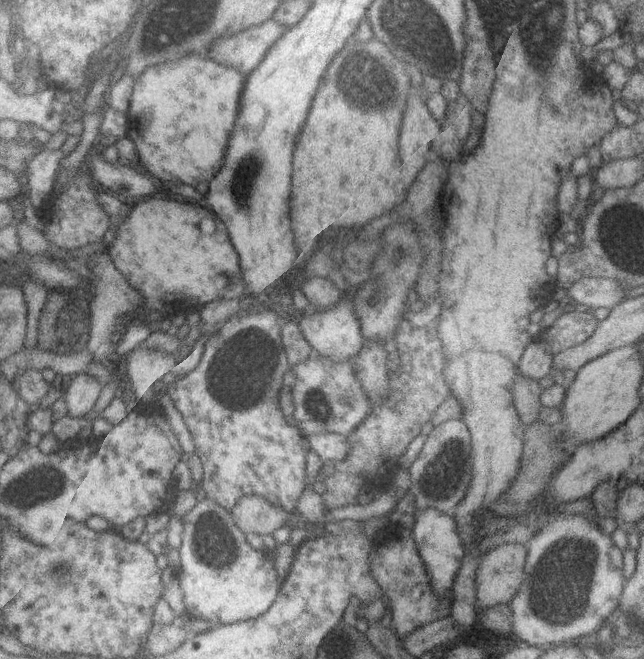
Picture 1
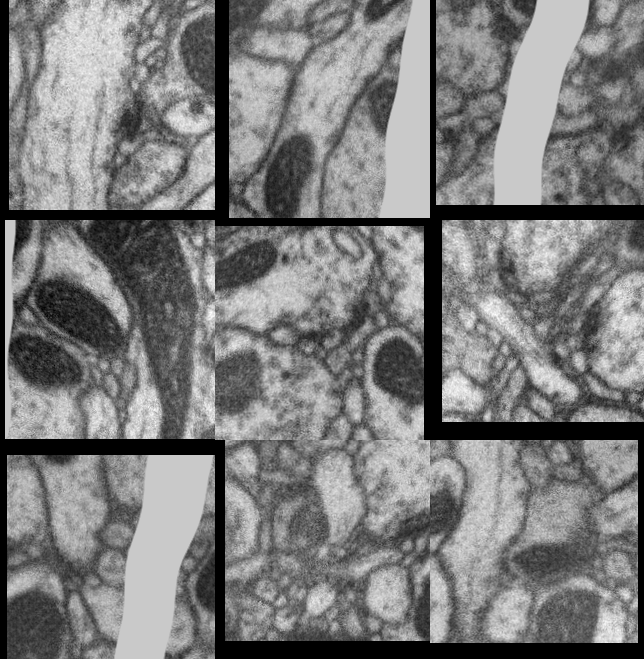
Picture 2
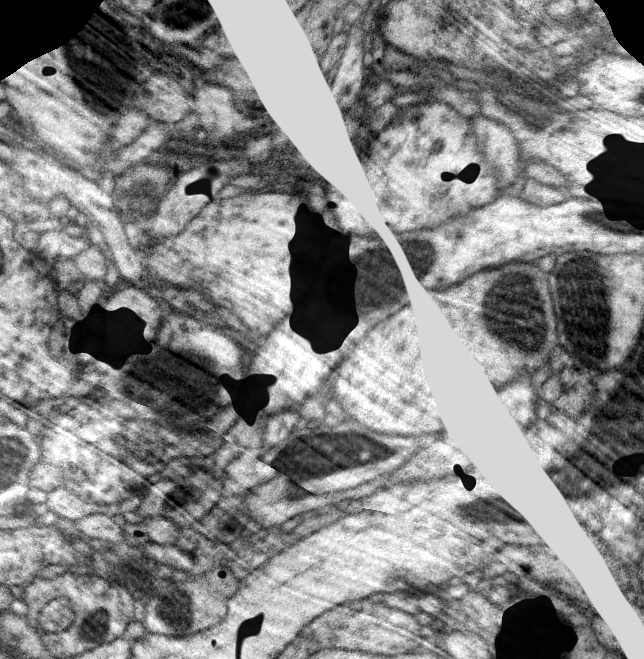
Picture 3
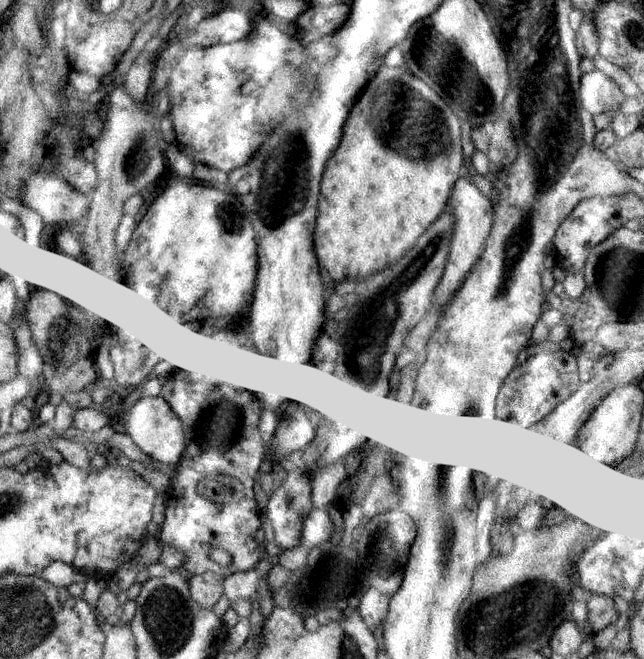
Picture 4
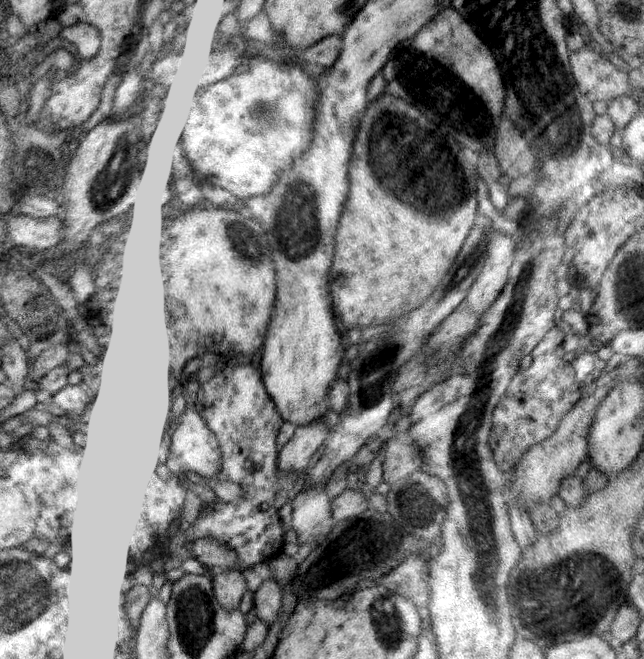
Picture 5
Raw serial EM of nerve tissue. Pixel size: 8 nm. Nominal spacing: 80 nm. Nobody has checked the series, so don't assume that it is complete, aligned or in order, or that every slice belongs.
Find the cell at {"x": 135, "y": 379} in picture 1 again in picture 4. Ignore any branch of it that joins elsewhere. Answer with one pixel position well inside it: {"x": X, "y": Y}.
{"x": 153, "y": 425}

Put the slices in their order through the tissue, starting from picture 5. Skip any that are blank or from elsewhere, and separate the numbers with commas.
5, 4, 3, 2, 1

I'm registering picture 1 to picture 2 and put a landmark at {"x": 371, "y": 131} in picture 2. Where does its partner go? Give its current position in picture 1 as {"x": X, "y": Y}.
{"x": 343, "y": 117}

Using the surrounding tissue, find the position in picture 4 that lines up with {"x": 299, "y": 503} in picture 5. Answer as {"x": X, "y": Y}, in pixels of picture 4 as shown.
{"x": 279, "y": 510}

